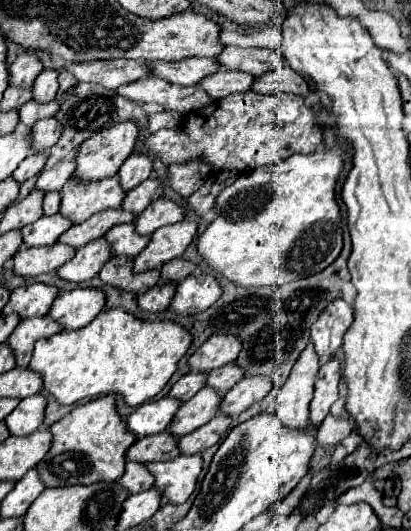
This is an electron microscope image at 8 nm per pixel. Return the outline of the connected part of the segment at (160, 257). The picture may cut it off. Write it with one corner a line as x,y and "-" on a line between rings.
176,222
156,230
150,236
148,246
134,258
134,272
160,268
162,264
180,258
196,236
196,228
196,222

